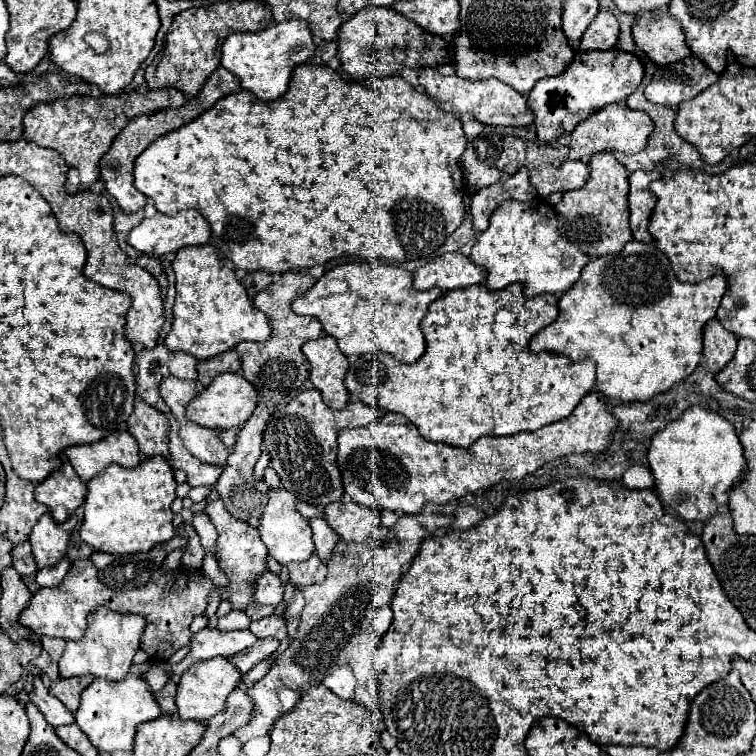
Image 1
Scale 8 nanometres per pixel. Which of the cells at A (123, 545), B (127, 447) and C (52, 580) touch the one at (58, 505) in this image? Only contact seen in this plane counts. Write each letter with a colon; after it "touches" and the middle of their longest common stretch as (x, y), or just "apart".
A: touches (85, 495)
B: touches (76, 472)
C: apart

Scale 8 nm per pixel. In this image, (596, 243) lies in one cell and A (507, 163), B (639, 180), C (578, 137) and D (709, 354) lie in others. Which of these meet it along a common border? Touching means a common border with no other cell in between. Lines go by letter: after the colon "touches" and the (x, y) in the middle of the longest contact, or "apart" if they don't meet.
A: touches (583, 185)
B: touches (628, 207)
C: touches (605, 152)
D: apart

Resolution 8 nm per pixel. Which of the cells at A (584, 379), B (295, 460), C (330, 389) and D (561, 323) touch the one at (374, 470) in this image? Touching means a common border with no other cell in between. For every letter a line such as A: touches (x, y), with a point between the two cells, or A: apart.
A: touches (484, 436)
B: touches (336, 450)
C: apart
D: touches (601, 394)

